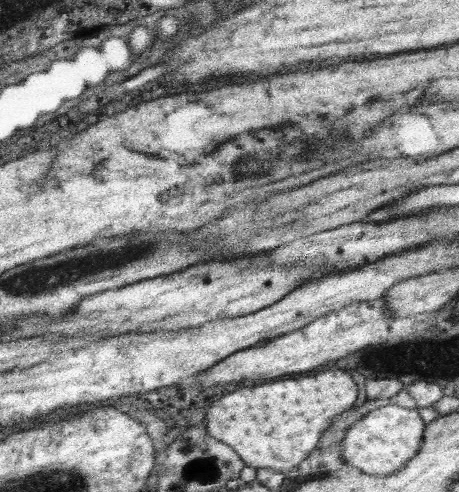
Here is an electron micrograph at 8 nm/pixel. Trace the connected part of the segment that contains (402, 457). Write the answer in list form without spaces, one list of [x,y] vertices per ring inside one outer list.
[[[389,404],[347,426],[347,432],[341,438],[342,445],[339,445],[339,456],[342,462],[357,467],[361,472],[387,476],[395,470],[401,470],[417,454],[423,428],[425,425],[416,409]]]

